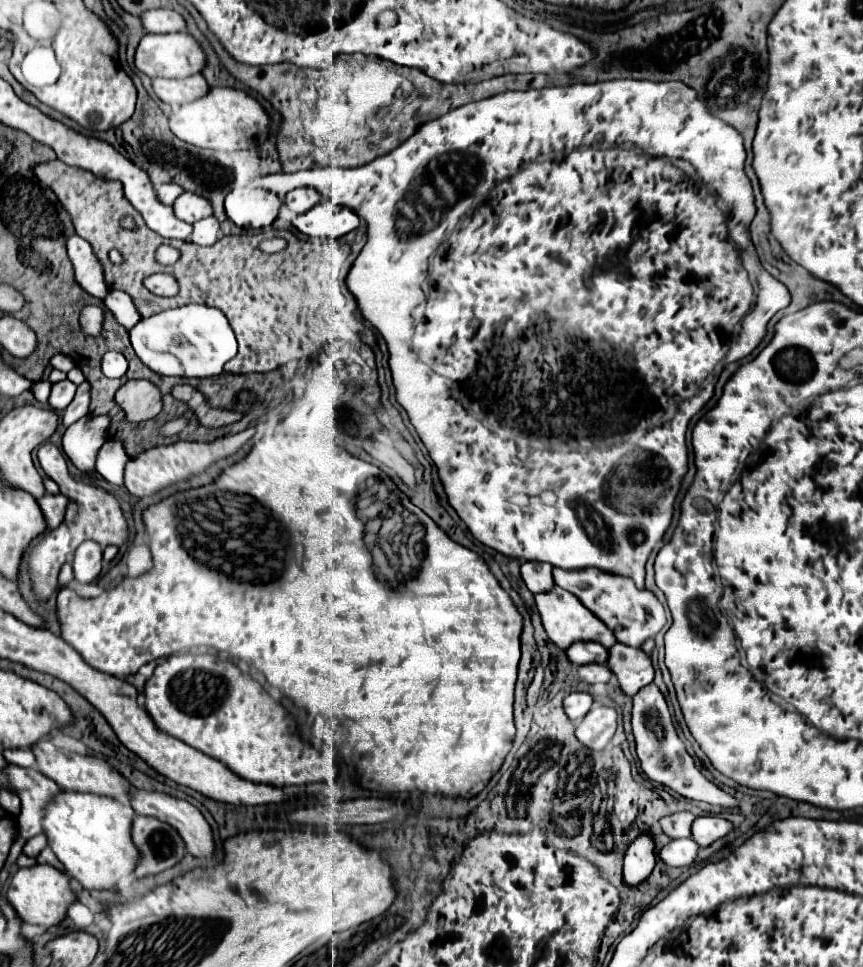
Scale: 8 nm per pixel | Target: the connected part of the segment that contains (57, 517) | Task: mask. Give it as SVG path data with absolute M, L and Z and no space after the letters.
M44 494L37 500L44 518L46 518L46 528L52 530L64 520L66 512L66 498L62 494Z

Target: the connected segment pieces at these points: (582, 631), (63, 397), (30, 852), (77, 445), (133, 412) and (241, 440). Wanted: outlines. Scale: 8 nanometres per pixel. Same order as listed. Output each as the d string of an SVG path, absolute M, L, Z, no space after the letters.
M552 588L552 592L542 592L542 594L534 594L534 602L536 602L536 608L540 612L540 618L542 618L542 626L548 634L548 638L562 650L566 650L572 642L578 642L578 640L592 640L592 642L598 642L602 644L604 648L610 648L612 644L616 644L616 638L614 634L606 628L604 622L600 622L592 612L588 612L580 600L576 596L572 596L570 592L562 590L562 588Z
M70 380L56 382L56 384L52 384L52 392L50 392L48 404L52 406L52 410L62 412L62 410L66 410L66 406L72 402L74 394L76 394L76 386L74 386Z
M34 836L32 840L28 840L23 848L23 853L26 856L30 856L32 858L36 858L40 852L42 852L42 848L46 846L46 836Z
M84 416L64 432L64 452L76 468L94 470L94 458L106 442L108 424L108 416Z
M128 380L116 392L116 404L124 410L130 424L154 418L162 410L160 390L149 380Z
M248 428L244 432L220 438L216 442L174 442L168 446L156 446L152 450L142 452L138 458L132 458L126 464L124 470L124 486L132 496L144 498L144 496L154 496L156 492L176 484L176 482L186 482L198 474L202 474L208 466L216 464L218 460L224 460L232 454L236 454L250 438L254 436L254 428Z

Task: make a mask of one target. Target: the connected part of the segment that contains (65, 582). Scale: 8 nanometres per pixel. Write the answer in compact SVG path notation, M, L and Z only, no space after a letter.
M68 560L68 562L62 566L62 570L60 570L58 584L60 584L60 588L68 588L72 580L74 580L74 576L72 576L72 560Z

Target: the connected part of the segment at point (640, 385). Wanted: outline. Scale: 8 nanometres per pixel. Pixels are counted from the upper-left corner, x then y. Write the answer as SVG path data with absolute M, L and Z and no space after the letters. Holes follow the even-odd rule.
M610 80L610 82L596 82L596 84L574 84L574 86L566 86L566 88L560 88L560 86L552 86L552 88L540 88L540 90L526 90L526 92L504 92L504 94L496 94L496 96L492 96L492 98L486 98L486 100L478 100L478 102L472 102L472 104L466 104L466 106L460 106L460 108L456 108L456 110L452 110L452 112L448 112L448 114L444 114L444 116L442 116L442 118L436 118L436 120L430 120L430 122L426 122L426 124L424 124L424 126L420 126L420 128L418 128L418 132L416 132L416 134L414 134L414 136L412 136L412 138L408 138L408 140L406 140L406 142L404 142L404 144L402 144L402 146L398 146L398 148L396 148L396 150L392 150L392 152L390 152L390 154L386 154L386 156L382 156L382 158L376 158L376 160L374 160L374 162L370 162L370 164L366 164L366 166L360 166L360 168L350 168L350 170L348 170L348 168L330 168L330 166L328 166L328 168L312 168L312 170L300 170L300 172L294 172L294 174L284 174L284 172L278 172L278 174L268 174L268 176L262 176L262 178L260 178L260 180L258 180L258 184L260 184L260 186L262 186L262 188L264 188L264 190L270 190L270 192L274 192L274 194L276 194L276 196L280 196L280 198L282 198L282 196L284 196L284 194L288 194L288 190L294 190L294 188L300 188L300 186L308 186L308 188L310 188L310 186L312 186L312 188L316 188L316 190L320 190L320 194L322 194L322 196L324 196L324 198L330 198L330 200L332 200L332 202L334 202L334 204L344 204L344 206L348 206L348 208L352 208L352 210L354 210L354 212L356 212L356 214L358 214L358 216L362 216L362 218L364 218L364 220L366 220L366 224L368 224L368 242L366 242L366 246L364 246L364 248L362 248L362 252L360 252L360 256L358 256L358 258L356 258L356 262L354 262L354 264L352 264L352 268L350 268L350 274L348 274L348 278L346 278L346 282L348 282L348 288L350 288L350 292L352 292L352 294L354 294L354 296L356 296L356 302L358 302L358 308L360 308L360 312L362 312L362 314L364 314L364 318L366 318L366 320L368 320L368 322L372 322L372 324L374 324L374 326L376 326L376 328L378 328L378 330L380 330L380 334L382 334L382 336L384 336L384 340L386 340L386 344L388 344L388 350L390 350L390 370L392 370L392 378L394 378L394 386L396 386L396 398L398 398L398 402L400 402L400 404L402 404L402 406L404 406L404 408L406 408L406 412L408 412L408 416L410 416L410 422L412 422L412 424L414 424L414 428L416 428L416 432L418 432L418 434L420 434L420 438L422 438L422 442L424 442L424 446L426 446L426 448L428 448L428 454L430 454L430 458L432 458L432 462L434 462L434 464L436 464L436 468L438 468L438 476L440 476L440 480L442 480L442 484L444 484L444 490L446 490L446 494L448 494L448 502L450 502L450 504L452 504L452 506L454 506L454 510L456 510L456 512L458 512L458 516L460 516L460 518L462 518L462 520L464 520L464 522L466 522L466 526L468 526L468 528L470 528L470 532L472 532L472 534L474 534L474 538L476 538L476 540L480 540L480 542L482 542L482 544L486 544L486 546L490 546L490 548L494 548L494 550L498 550L498 552L502 552L502 554L504 554L504 556L510 556L510 558L520 558L520 560L538 560L538 562L548 562L548 564L552 564L552 566L560 566L560 568L568 568L568 570L574 570L574 568L588 568L588 566L596 566L596 568L600 568L600 570L606 570L606 572L616 572L616 574L622 574L622 576L630 576L630 578L632 578L632 580L634 580L634 582L636 582L636 586L638 586L638 588L644 588L644 564L646 564L646 560L648 560L648 554L650 554L650 552L652 552L652 548L654 548L654 546L656 546L656 542L658 542L658 540L660 540L660 538L662 538L662 534L664 534L664 532L666 532L666 528L668 528L668 524L670 524L670 520L672 520L672 515L673 515L673 510L674 510L674 509L673 509L673 504L674 504L674 501L675 501L675 498L676 498L676 496L677 496L677 494L678 494L678 491L679 491L679 489L680 489L680 485L681 485L681 481L682 481L682 476L684 476L684 474L686 474L686 470L688 470L688 450L686 450L686 428L688 428L688 422L690 422L690 418L692 418L692 416L694 416L694 414L697 414L697 413L698 413L698 412L700 412L700 410L701 410L701 409L702 409L702 408L703 408L703 407L704 407L704 406L705 406L705 405L706 405L706 403L707 403L707 402L708 402L708 401L709 401L709 400L710 400L710 399L711 399L711 398L712 398L712 396L713 396L713 394L714 394L714 389L715 389L715 385L716 385L716 383L717 383L717 381L718 381L718 378L719 378L719 376L720 376L720 374L721 374L721 372L722 372L722 370L723 370L723 369L724 369L724 367L725 367L725 366L726 366L726 364L728 364L728 363L729 363L729 362L737 362L737 361L739 361L739 360L741 360L741 359L743 359L743 358L744 358L744 357L746 357L746 356L747 356L747 355L749 355L749 354L750 354L750 353L751 353L751 352L752 352L752 351L753 351L753 350L754 350L754 349L755 349L755 348L756 348L756 347L757 347L757 346L758 346L758 344L759 344L759 343L760 343L760 342L761 342L761 341L762 341L762 338L764 338L764 334L766 334L766 324L768 324L768 320L770 320L770 318L772 318L772 316L774 316L774 314L776 314L776 312L778 312L778 310L782 310L782 308L786 308L786 306L788 306L788 304L790 304L790 292L788 292L788 288L786 288L786 286L784 286L784 284L780 284L780 282L778 282L778 280L776 280L776 278L772 278L772 276L770 276L770 274L768 274L768 272L766 272L766 270L764 270L764 269L763 269L763 268L762 268L762 267L761 267L761 273L760 273L760 275L759 275L759 276L758 276L758 282L759 282L759 283L760 283L760 290L759 290L759 293L758 293L758 299L757 299L757 302L756 302L756 305L755 305L755 307L754 307L754 308L753 308L753 309L752 309L752 308L750 308L750 306L752 306L752 300L754 300L754 294L752 294L752 284L750 284L750 280L748 280L748 274L746 274L746 272L744 272L744 266L742 266L742 258L740 258L740 250L738 250L738 246L736 246L736 244L734 244L734 242L732 242L732 240L734 240L734 238L738 238L738 226L743 226L743 227L744 227L744 230L745 230L745 232L746 232L746 235L747 235L747 237L748 237L748 238L750 238L750 236L749 236L749 226L750 226L750 224L751 224L751 222L752 222L752 220L753 220L753 218L754 218L754 216L755 216L755 214L756 214L756 204L754 204L754 194L752 194L752 184L750 184L750 178L748 178L748 176L746 176L746 172L744 172L744 160L746 160L746 150L744 150L744 144L742 144L742 136L740 136L740 134L738 134L738 132L736 132L736 130L734 130L734 128L732 128L732 126L728 126L728 124L724 124L724 122L722 122L722 120L718 120L718 118L716 118L716 116L712 116L712 114L708 114L708 110L706 110L706 106L704 106L704 104L702 104L702 102L700 102L700 100L698 100L698 98L696 98L696 92L694 92L694 90L692 90L692 88L688 88L688 86L686 86L686 84L680 84L680 82L644 82L644 80ZM684 160L686 160L686 162L690 162L690 164L692 164L692 166L694 166L694 168L696 168L696 172L698 172L698 176L700 176L700 178L702 178L702 180L700 180L700 178L698 178L698 180L696 180L696 178L692 178L692 176L688 176L688 174L686 174L686 172L684 172L684 170L682 170L682 168L680 168L680 166L678 166L678 162L684 162ZM718 200L720 200L720 208L722 208L722 210L728 210L728 211L727 211L727 234L726 234L726 216L724 216L724 212L722 212L722 210L720 210L720 208L718 208L718 206L716 206L716 202L718 202ZM472 210L474 210L474 214L472 214L472 218L468 218L468 220L464 220L464 222L462 222L462 226L460 226L460 230L456 230L456 226L458 226L458 222L460 222L460 220L462 220L462 216L468 216L468 214L470 214L470 212L472 212ZM446 238L450 238L450 244L448 244L448 252L438 252L438 246L442 246L442 244L444 244L444 240L446 240ZM738 322L741 322L741 327L742 327L742 329L741 329L741 332L740 332L740 334L736 334L736 340L734 340L734 342L732 342L732 340L730 340L730 338L732 338L732 332L734 332L734 326L736 326L736 324L738 324ZM588 370L590 370L590 394L622 394L622 398L612 398L612 400L582 400L582 406L580 406L580 408L582 408L582 410L580 410L580 412L584 412L584 424L582 424L582 422L576 422L576 420L570 420L570 414L568 414L568 422L564 422L564 420L562 420L562 418L566 418L566 416L562 416L562 414L564 414L564 410L566 410L566 406L560 406L560 400L568 400L568 390L570 390L570 388L568 388L568 386L576 386L576 390L584 390L584 392L588 392ZM469 403L470 403L470 406L472 406L472 410L474 410L474 412L484 412L484 414L485 414L485 415L480 415L480 416L479 416L479 419L476 419L476 418L474 418L474 416L470 416L470 412L469 412L469 411L468 411L468 408L467 408L467 405L468 405L468 404L469 404ZM670 408L672 408L672 412L674 412L674 414L672 414L672 416L670 416L670 418L668 418L668 420L664 420L664 422L662 422L662 424L660 424L660 426L654 426L654 424L650 424L650 422L644 422L644 420L652 420L652 416L656 416L656 412L666 412L666 410L670 410ZM640 436L644 436L644 438L642 438L642 440L640 440L640 442L638 442L638 446L640 446L640 448L638 448L638 452L632 452L632 451L633 451L633 449L632 449L632 447L631 447L631 443L630 443L630 441L629 441L629 440L636 440L636 438L640 438ZM516 494L528 494L528 496L530 496L530 498L532 498L532 500L530 500L530 506L516 506L516 504L514 504L514 502L512 502L512 500L510 500L510 498L512 498L512 496L516 496ZM610 504L616 504L616 508L624 508L624 512L642 512L642 514L624 514L624 512L618 512L618 510L616 510L616 508L612 508L612 506L610 506Z

